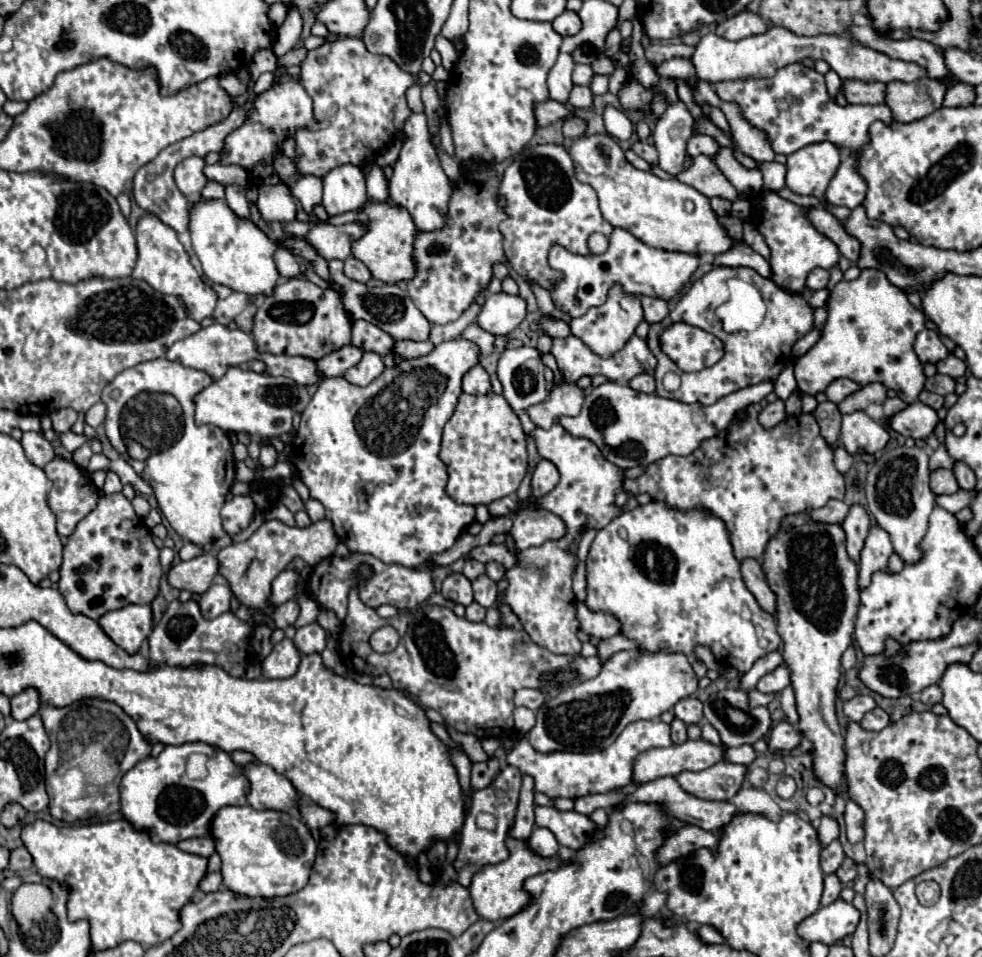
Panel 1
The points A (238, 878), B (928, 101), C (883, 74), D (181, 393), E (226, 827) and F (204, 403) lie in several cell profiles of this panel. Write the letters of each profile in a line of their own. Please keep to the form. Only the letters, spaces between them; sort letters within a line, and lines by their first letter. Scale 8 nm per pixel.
A E
B
C
D
F

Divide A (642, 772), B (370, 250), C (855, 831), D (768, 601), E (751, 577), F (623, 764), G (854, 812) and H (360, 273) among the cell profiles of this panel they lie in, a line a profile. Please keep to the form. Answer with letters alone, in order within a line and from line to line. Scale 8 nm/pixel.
A
B
C G
D E
F
H

